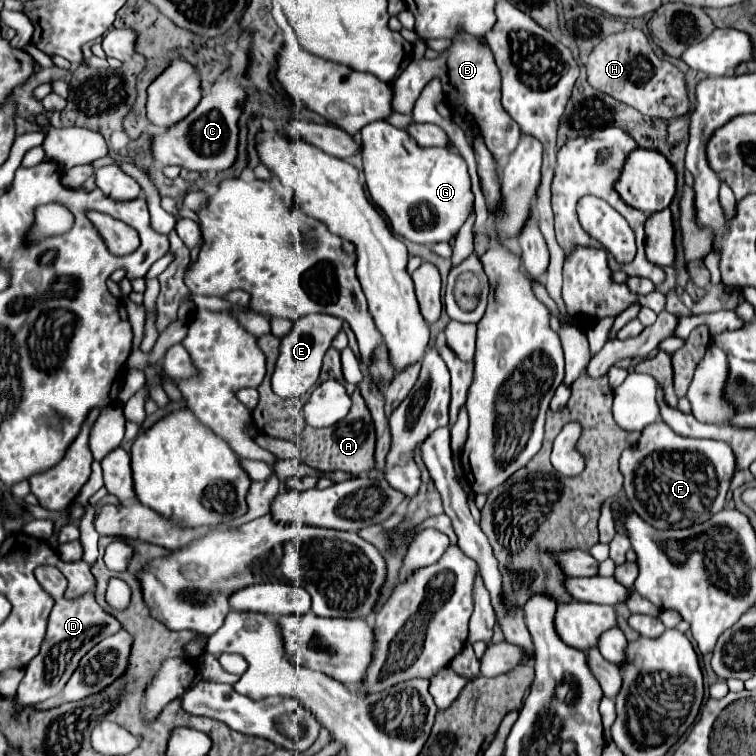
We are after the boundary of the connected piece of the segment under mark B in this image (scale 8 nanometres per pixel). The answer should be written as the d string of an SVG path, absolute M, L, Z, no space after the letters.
M461 32L451 38L451 46L445 48L437 60L411 62L405 68L405 72L391 84L393 86L393 100L391 100L393 110L401 112L401 114L411 114L417 96L425 88L425 84L431 82L433 78L441 80L445 102L451 108L451 116L453 116L455 124L465 132L467 140L469 142L473 140L473 132L471 132L469 124L465 124L465 116L471 118L473 124L477 124L479 134L481 134L487 150L493 154L495 162L505 160L505 156L515 150L521 130L519 130L517 122L501 106L501 74L499 74L499 68L493 60L489 46L483 44L479 36Z

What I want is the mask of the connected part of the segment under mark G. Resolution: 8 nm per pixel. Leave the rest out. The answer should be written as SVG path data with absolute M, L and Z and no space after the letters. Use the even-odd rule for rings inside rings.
M383 120L361 128L361 156L365 186L371 200L385 212L395 234L417 242L449 242L473 206L471 180L465 160L447 148L421 148L405 130Z

